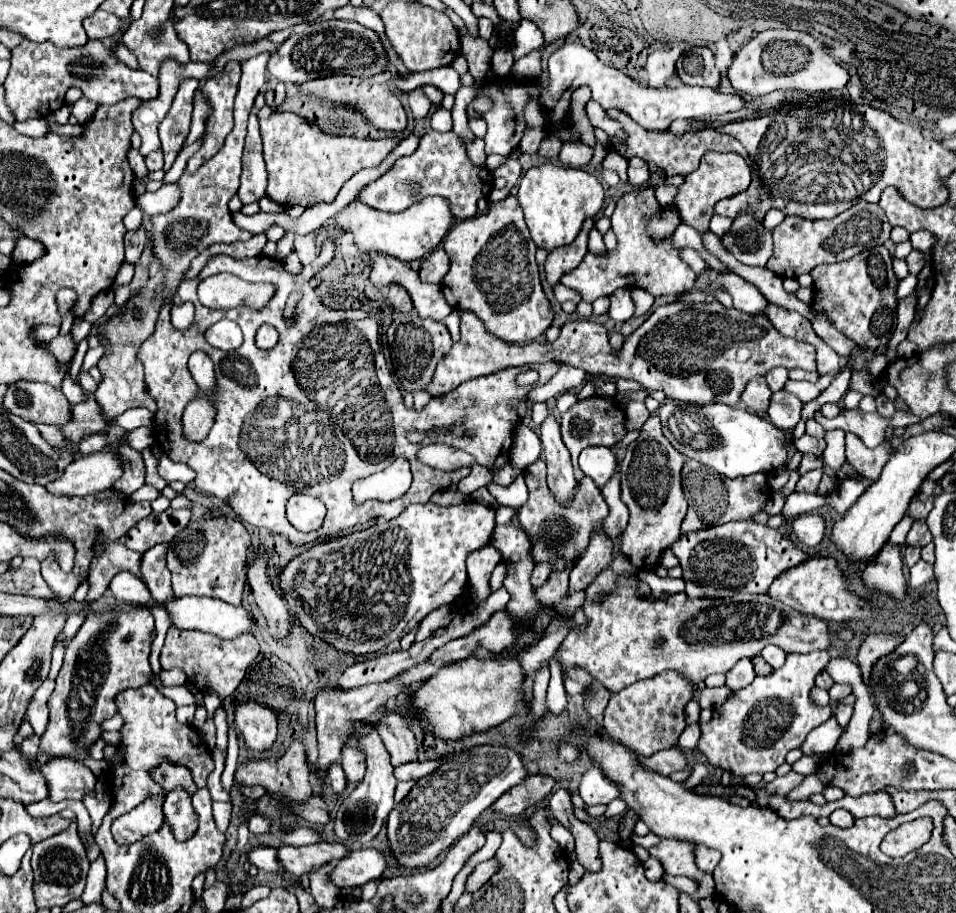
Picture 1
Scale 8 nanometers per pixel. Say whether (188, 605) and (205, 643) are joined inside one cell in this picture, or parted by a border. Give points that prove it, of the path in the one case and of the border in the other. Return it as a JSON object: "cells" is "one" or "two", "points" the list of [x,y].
{"cells":"two","points":[[172,625],[181,630],[200,630],[201,632],[229,640],[245,633],[255,632]]}

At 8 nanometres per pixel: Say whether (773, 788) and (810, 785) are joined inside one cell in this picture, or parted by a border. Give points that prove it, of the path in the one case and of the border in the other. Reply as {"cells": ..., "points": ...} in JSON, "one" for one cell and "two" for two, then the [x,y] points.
{"cells":"two","points":[[786,797],[786,795],[789,794],[791,790],[793,790],[793,788],[796,788],[799,784],[801,784],[801,782],[805,779],[805,775]]}

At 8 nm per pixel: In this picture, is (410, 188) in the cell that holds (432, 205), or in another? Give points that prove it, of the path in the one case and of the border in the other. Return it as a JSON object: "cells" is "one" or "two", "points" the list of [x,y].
{"cells":"two","points":[[397,213],[406,210],[409,206],[425,199],[427,196],[444,196],[449,200],[450,207],[452,207],[453,214],[457,219]]}

